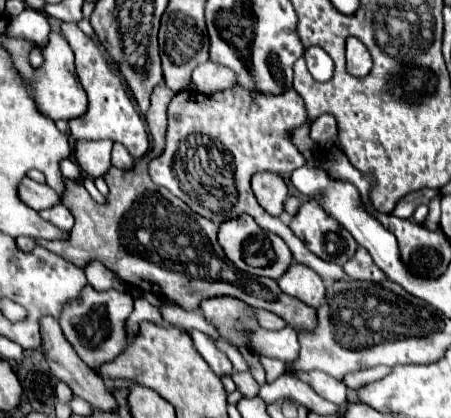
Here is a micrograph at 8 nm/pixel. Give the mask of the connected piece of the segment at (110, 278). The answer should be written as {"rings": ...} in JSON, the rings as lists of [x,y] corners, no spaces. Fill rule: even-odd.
{"rings":[[[92,262],[90,266],[84,268],[86,272],[86,278],[88,278],[88,284],[94,288],[94,290],[120,290],[124,292],[124,284],[120,282],[120,278],[116,278],[112,272],[108,272],[106,266],[102,266],[100,262]]]}

